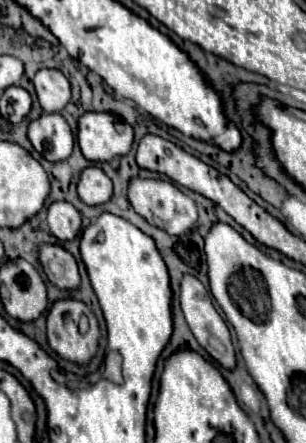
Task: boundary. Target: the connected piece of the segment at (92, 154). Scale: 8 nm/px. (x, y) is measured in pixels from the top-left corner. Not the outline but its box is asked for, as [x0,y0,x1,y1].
[78,111,134,161]

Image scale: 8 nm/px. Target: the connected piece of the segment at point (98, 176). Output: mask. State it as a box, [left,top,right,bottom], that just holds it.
[78,167,112,205]

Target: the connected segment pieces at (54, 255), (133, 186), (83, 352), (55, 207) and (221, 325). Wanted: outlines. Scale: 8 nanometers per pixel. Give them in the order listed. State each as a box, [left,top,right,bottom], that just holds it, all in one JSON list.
[[38,243,80,289],[128,177,198,235],[48,299,100,363],[48,201,80,241],[180,274,236,367]]

